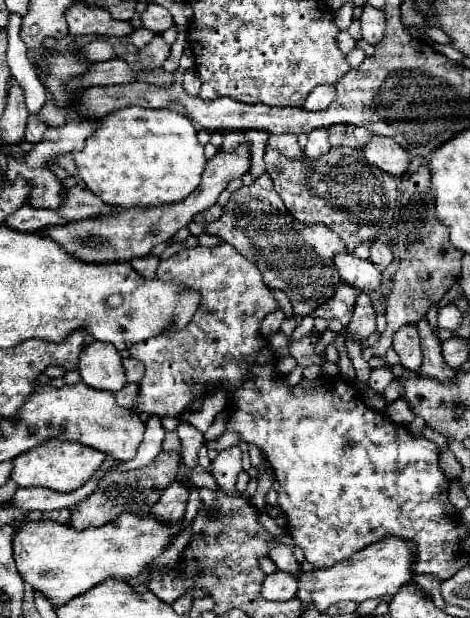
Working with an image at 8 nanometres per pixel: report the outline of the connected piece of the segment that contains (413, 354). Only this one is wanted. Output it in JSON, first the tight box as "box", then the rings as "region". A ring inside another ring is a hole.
{"box":[393,325,423,371],"region":[[[407,325],[403,329],[399,329],[399,333],[395,333],[395,341],[393,341],[393,349],[397,351],[401,365],[409,371],[419,371],[421,363],[423,363],[423,355],[421,355],[421,345],[419,345],[419,333],[415,325]]]}

